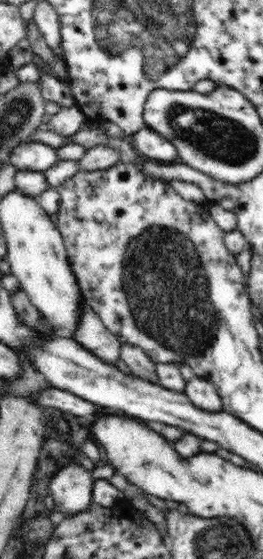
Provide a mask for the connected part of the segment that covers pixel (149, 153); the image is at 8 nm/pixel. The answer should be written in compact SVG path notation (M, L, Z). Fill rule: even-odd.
M147 126L134 132L131 135L131 142L133 142L132 146L143 156L147 156L148 160L170 162L177 158L177 147Z

